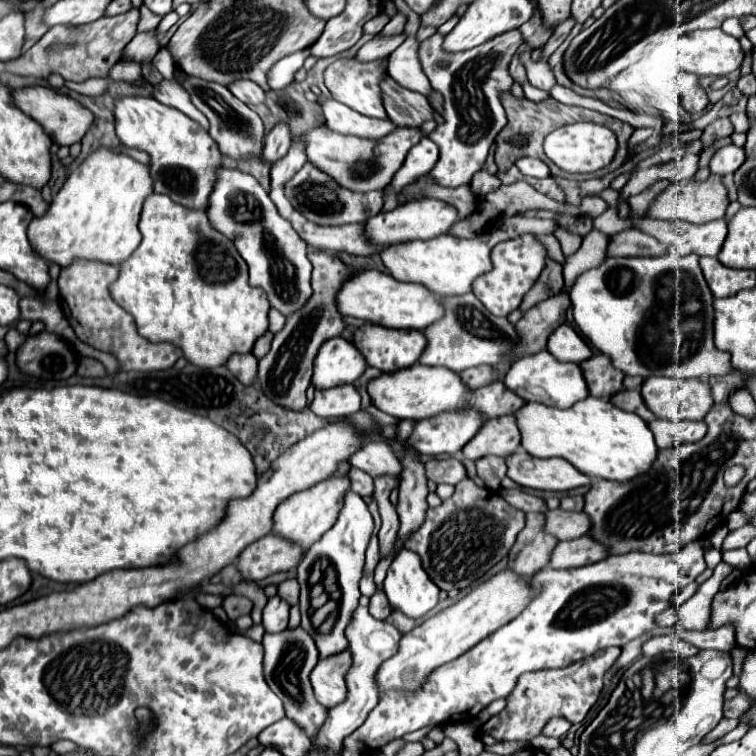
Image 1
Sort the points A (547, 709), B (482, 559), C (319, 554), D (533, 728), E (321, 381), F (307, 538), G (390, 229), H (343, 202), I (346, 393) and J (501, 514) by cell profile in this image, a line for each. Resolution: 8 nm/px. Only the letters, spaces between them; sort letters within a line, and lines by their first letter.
A D
B J
C
E
F
G
H
I

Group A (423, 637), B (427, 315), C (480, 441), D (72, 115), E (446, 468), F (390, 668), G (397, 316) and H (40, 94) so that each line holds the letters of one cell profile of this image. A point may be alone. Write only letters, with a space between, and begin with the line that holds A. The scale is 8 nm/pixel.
A F
B G
C
D H
E

